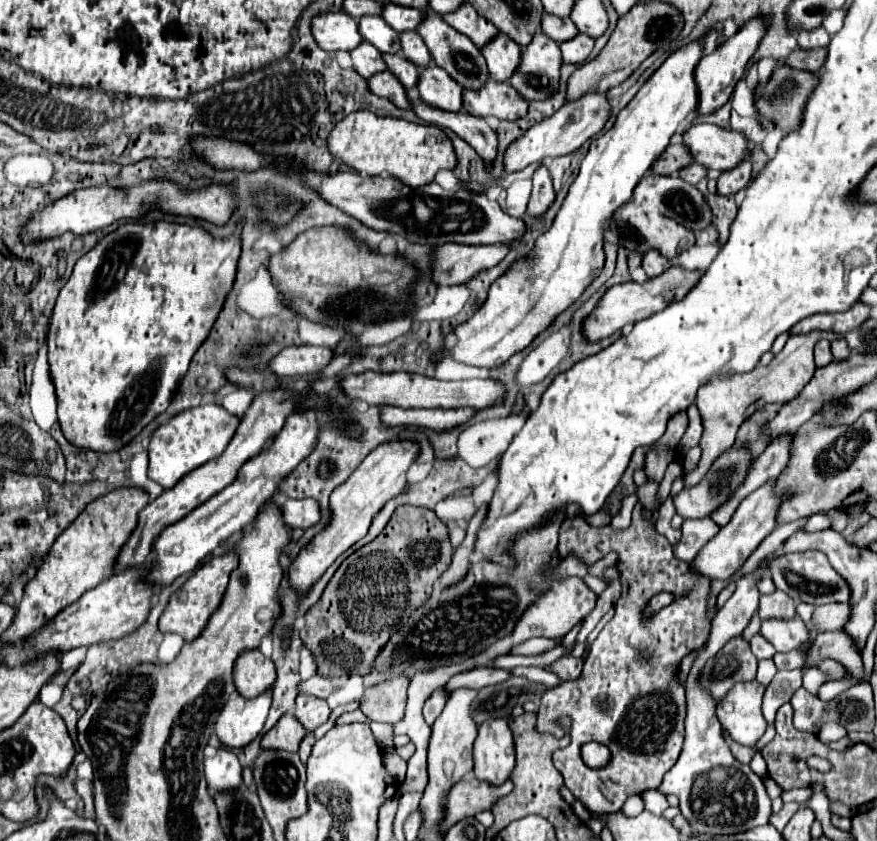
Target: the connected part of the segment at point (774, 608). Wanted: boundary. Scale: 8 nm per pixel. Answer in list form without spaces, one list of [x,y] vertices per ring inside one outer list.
[[[774,591],[760,597],[757,610],[762,620],[769,618],[791,619],[796,615],[796,603],[783,591]]]

